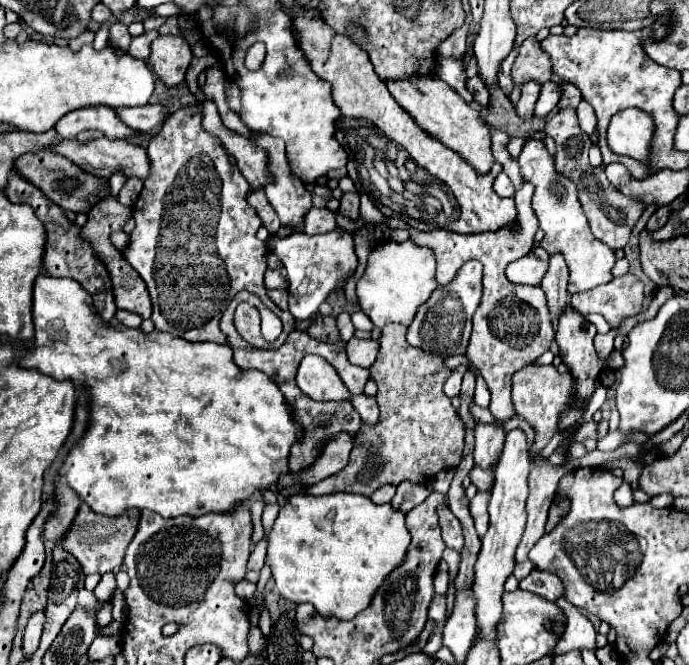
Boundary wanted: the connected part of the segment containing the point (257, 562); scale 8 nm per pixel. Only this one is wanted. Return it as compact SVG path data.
M264 535L262 541L256 545L256 549L250 553L248 569L256 569L256 571L260 571L262 565L264 565L264 555L266 555L266 535Z

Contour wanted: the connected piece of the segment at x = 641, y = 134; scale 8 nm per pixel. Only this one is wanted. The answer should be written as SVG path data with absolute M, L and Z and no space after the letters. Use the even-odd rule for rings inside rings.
M624 109L616 113L608 127L608 143L620 155L630 155L638 161L646 161L650 155L650 141L654 133L654 121L640 109Z

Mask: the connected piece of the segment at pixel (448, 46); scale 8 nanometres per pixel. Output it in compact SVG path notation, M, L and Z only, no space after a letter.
M466 25L456 29L448 39L444 39L438 45L438 57L460 57L466 51L466 35L468 35Z

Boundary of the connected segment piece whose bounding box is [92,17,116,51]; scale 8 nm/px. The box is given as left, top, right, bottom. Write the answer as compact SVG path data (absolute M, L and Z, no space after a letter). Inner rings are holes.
M112 17L110 21L102 23L102 27L100 27L100 31L96 33L96 39L94 39L94 43L92 43L92 47L94 47L94 49L98 49L98 51L100 51L100 49L104 49L104 47L108 45L108 29L110 29L110 25L112 25L114 21L116 21L116 19Z

